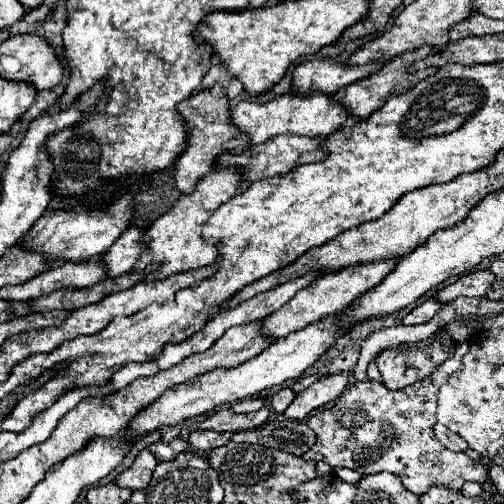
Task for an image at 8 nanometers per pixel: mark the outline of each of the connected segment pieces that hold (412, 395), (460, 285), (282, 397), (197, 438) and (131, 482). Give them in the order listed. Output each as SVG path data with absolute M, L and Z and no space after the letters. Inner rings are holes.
M466 341L458 343L456 355L444 361L430 377L400 391L390 391L378 381L354 383L332 407L316 411L306 419L308 427L316 433L316 445L304 453L304 459L354 469L362 475L388 471L400 477L402 485L416 495L424 495L432 485L460 489L466 481L484 483L488 475L486 467L472 461L466 453L448 451L432 431L432 423L436 423L436 393L448 377L460 369L464 353L468 353ZM378 445L382 445L380 453Z
M488 269L472 271L470 275L462 275L456 283L438 291L436 299L442 303L450 303L462 295L464 297L484 297L486 291L492 287L492 283L494 283L494 273L490 273Z
M280 389L274 397L272 397L272 409L278 413L284 413L284 409L288 409L288 405L294 401L296 393L292 389Z
M194 431L188 437L190 447L198 449L198 451L210 451L216 447L222 447L230 441L232 433L216 433L216 431Z
M144 449L144 451L140 451L140 455L136 457L136 461L132 463L132 467L130 469L126 469L126 471L122 471L118 477L116 477L116 485L122 485L122 487L126 487L126 489L130 489L130 491L136 491L136 489L144 489L144 487L148 487L148 483L150 483L150 477L152 477L152 471L154 471L154 467L156 467L156 457L148 451L148 449Z

